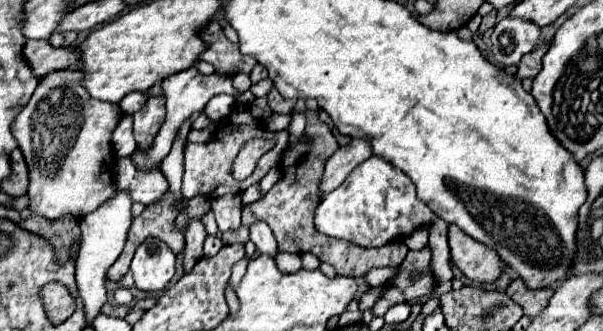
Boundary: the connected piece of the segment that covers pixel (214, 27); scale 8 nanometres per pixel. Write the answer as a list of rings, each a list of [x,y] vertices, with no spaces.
[[[216,21],[208,23],[208,27],[202,31],[202,39],[208,43],[208,49],[200,55],[200,59],[212,63],[216,73],[250,73],[252,67],[256,65],[256,59],[250,55],[242,55],[238,51],[238,45],[224,35],[224,29]]]

